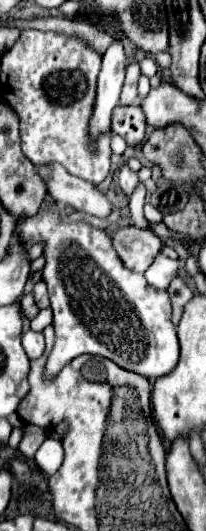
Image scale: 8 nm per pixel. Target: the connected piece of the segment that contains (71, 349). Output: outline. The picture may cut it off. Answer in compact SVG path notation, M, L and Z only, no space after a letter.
M46 196L38 214L32 218L20 220L18 232L16 232L16 236L28 246L36 242L44 242L46 266L42 272L50 292L50 302L54 310L54 330L56 330L54 348L44 364L44 378L54 380L60 368L64 368L64 364L68 364L70 360L82 354L104 356L116 362L120 368L136 372L148 380L160 378L172 372L172 368L176 368L180 358L180 346L176 338L176 326L170 320L172 306L170 306L168 292L152 288L142 274L136 274L124 268L122 260L116 256L112 248L112 240L106 236L104 230L92 228L86 222L62 224L60 220L62 216L64 216L64 210L56 206L56 200L52 196Z

